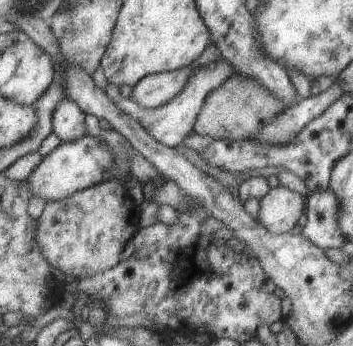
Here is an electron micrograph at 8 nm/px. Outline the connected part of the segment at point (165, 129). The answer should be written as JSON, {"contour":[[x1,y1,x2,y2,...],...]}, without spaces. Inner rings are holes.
{"contour":[[216,59,214,63,202,67,202,69,196,69,196,71,190,71,190,79,186,81,188,85,182,87,182,91,174,97,160,105,156,108,144,108,138,105,133,98,126,98,120,95,117,87,114,87,112,83,106,85,105,95,118,107,118,111,128,115,132,121,142,125,142,128,150,137,154,138,156,141,160,142,161,145,174,148,177,145,180,145,184,140,184,137,187,137,193,132,194,121,196,120,196,115,202,107,202,101,204,97,210,91,214,91,220,83,227,81,232,74,232,67,228,61,222,59]]}

